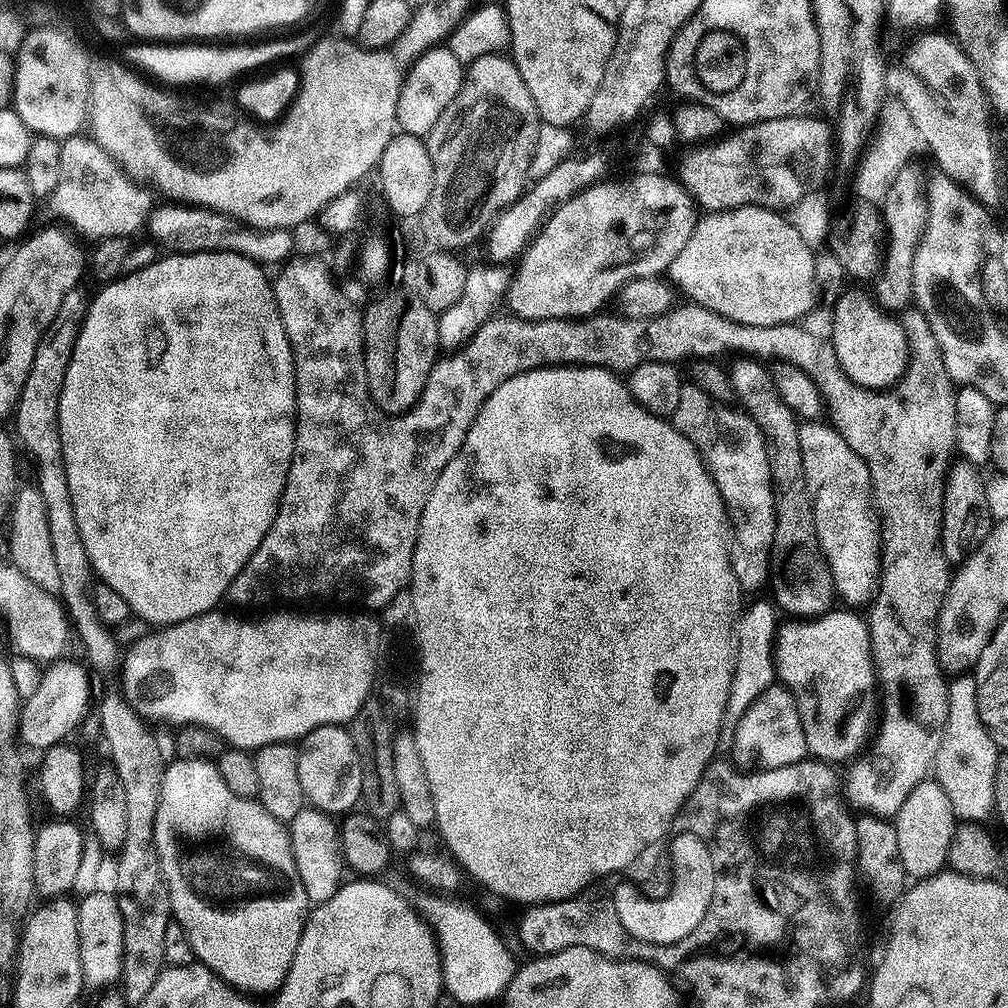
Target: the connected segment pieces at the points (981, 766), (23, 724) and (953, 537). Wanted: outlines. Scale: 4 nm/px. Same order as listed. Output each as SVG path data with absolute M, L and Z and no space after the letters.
M956 674L949 679L950 714L946 714L946 730L942 730L942 746L938 746L934 765L934 778L942 790L946 790L946 798L950 798L950 806L954 806L954 814L960 822L981 822L991 817L996 807L994 774L1002 752L979 718L975 692L972 674Z
M63 658L55 663L49 663L43 669L41 686L23 701L20 709L18 740L25 749L28 747L43 750L53 748L56 744L63 744L69 739L68 735L83 722L92 692L88 689L89 669L81 664L74 664L70 658Z
M960 460L949 467L947 481L944 483L940 545L942 546L943 556L946 557L949 565L952 566L964 563L969 555L988 537L994 526L993 518L988 510L988 504L986 504L984 480L983 477L980 478L978 472L979 469L975 465L968 463L968 461Z

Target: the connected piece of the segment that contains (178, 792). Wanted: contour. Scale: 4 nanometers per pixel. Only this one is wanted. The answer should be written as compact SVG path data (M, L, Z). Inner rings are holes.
M176 758L164 769L162 790L158 798L158 814L154 818L154 842L156 853L160 859L160 869L168 887L168 897L172 907L175 923L186 930L186 938L190 938L190 946L194 946L197 961L218 974L233 988L239 988L245 994L260 994L256 992L275 993L284 985L286 974L294 962L294 954L298 950L298 938L302 938L304 924L308 921L310 905L306 898L306 890L302 886L302 878L298 878L298 870L294 866L292 847L285 821L274 818L262 807L259 799L247 800L226 784L226 778L220 773L219 767L211 760L185 760Z

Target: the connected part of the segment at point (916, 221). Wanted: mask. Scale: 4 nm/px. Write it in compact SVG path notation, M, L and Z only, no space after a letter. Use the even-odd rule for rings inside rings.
M907 162L895 175L882 201L884 207L884 228L888 231L888 244L882 248L880 274L875 281L874 295L881 308L896 314L913 303L912 275L914 254L920 245L928 221L928 194L926 176L923 176L912 162Z

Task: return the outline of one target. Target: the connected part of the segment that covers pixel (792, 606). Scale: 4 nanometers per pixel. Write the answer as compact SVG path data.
M751 358L737 359L736 365L731 365L730 375L732 385L736 387L737 401L742 405L743 411L752 417L753 422L763 432L768 443L768 461L770 462L770 474L772 475L772 493L774 494L774 542L768 559L770 573L770 593L777 609L781 613L789 612L792 618L815 618L824 615L833 607L832 600L836 596L836 587L832 581L832 571L826 562L826 558L820 549L818 534L814 530L814 510L812 500L808 497L808 487L804 481L802 470L802 454L798 446L798 418L778 398L778 390L772 381L771 371L761 361Z

